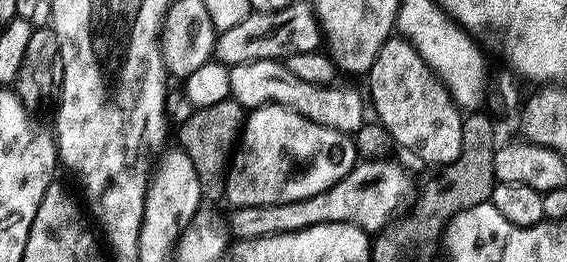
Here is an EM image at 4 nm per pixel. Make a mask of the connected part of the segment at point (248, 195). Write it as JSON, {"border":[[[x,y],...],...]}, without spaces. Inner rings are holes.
{"border":[[[268,104],[265,108],[253,109],[245,117],[242,135],[231,159],[230,170],[226,174],[225,199],[231,200],[235,209],[244,206],[272,206],[280,202],[300,202],[300,198],[312,198],[312,194],[320,194],[340,182],[340,178],[347,176],[355,163],[354,141],[347,133],[320,126],[307,116],[301,116],[280,104]]]}

